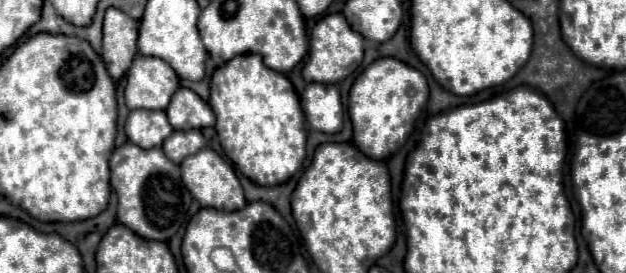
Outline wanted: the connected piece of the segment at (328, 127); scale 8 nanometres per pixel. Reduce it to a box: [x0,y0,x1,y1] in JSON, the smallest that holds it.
[302,83,342,133]

